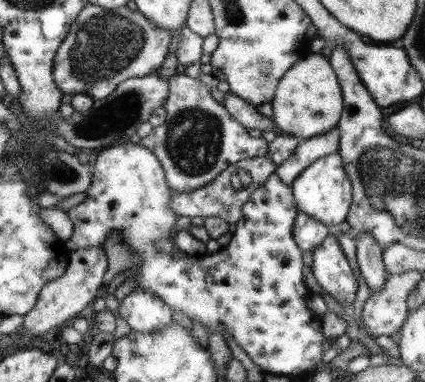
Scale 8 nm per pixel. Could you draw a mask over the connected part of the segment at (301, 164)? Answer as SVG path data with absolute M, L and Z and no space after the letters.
M338 127L332 131L308 138L300 139L295 152L275 169L275 173L289 186L303 171L321 157L334 153L339 148L340 130Z

